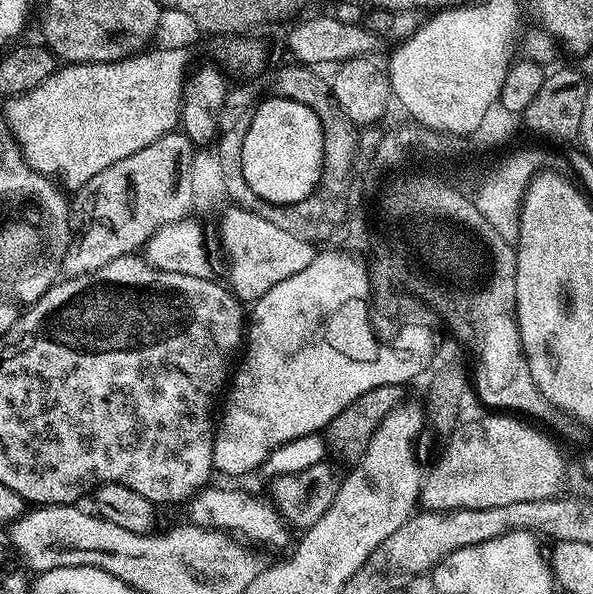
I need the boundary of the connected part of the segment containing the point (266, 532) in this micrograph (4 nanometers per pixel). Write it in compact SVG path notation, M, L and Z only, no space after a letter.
M212 487L201 488L187 505L187 519L191 523L199 528L231 534L233 537L241 536L236 538L241 541L249 540L252 544L261 544L264 548L280 548L287 542L290 528L275 503L267 499L264 501L260 496L251 496L248 492L239 492L236 488Z

